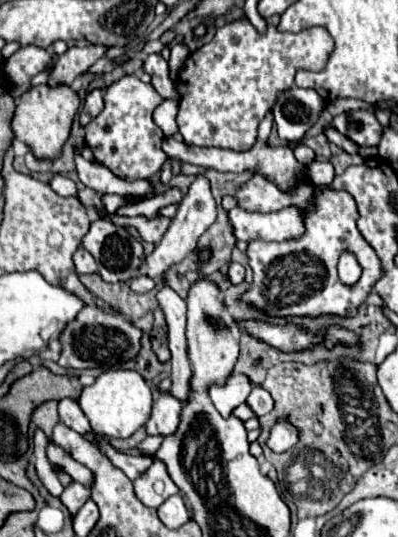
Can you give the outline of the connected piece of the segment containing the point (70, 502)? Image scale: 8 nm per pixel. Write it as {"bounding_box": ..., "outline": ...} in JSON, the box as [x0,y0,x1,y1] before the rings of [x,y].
{"bounding_box":[60,483,90,517],"outline":[[[70,483],[70,485],[64,489],[64,493],[60,495],[60,501],[62,501],[62,505],[68,509],[70,517],[76,517],[76,511],[88,501],[88,497],[90,497],[90,489],[86,489],[86,487],[80,485],[80,483]]]}

